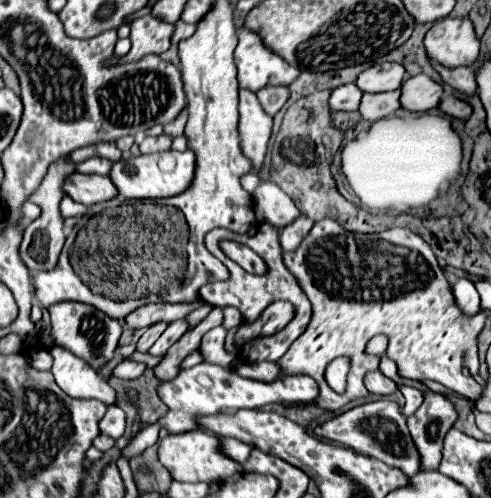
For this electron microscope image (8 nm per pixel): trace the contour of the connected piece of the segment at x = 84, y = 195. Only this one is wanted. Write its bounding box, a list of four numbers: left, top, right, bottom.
[63,172,117,206]

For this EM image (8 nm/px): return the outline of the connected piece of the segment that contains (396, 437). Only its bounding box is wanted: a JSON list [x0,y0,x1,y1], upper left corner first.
[313,400,420,477]

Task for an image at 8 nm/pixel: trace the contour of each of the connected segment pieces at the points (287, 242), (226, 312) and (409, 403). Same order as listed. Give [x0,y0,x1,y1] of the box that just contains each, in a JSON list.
[[279,216,313,254],[223,306,243,330],[399,384,424,416]]

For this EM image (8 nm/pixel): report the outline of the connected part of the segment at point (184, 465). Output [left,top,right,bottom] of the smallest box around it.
[159,430,243,482]

